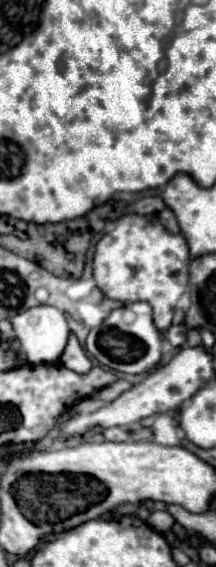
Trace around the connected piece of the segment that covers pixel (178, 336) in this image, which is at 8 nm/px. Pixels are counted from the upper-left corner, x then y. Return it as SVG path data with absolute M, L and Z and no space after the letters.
M172 325L166 333L166 339L174 345L174 347L182 347L186 343L186 327L184 325Z

